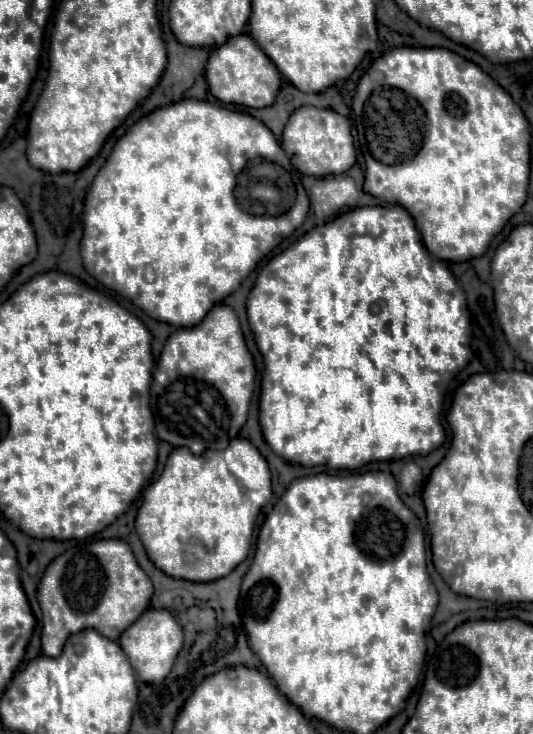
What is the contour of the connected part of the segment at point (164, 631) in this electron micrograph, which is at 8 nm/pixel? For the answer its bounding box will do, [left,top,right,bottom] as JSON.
[120,608,184,684]

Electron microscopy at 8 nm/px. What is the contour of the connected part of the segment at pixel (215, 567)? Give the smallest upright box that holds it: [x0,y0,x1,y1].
[136,438,272,582]

